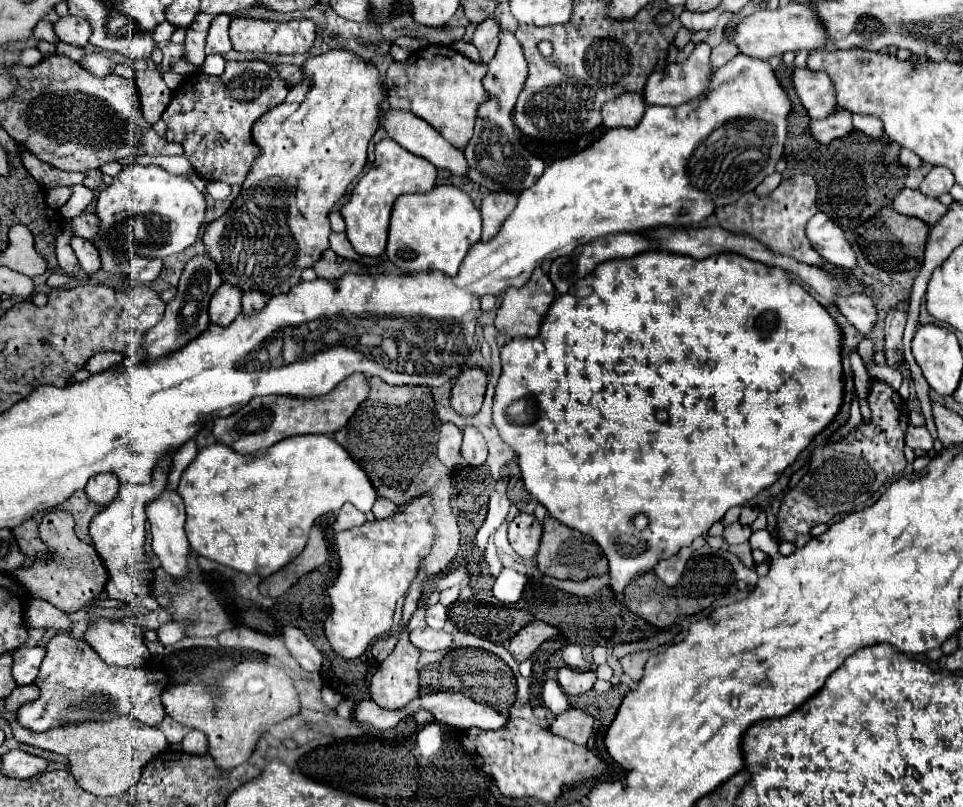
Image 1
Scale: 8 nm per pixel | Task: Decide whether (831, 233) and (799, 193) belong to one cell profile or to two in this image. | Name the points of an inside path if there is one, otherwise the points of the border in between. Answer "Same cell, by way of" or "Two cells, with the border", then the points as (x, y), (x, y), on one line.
Two cells, with the border (819, 210), (808, 221), (808, 224), (805, 228), (805, 234), (808, 238), (808, 241), (812, 244), (812, 247), (825, 259), (825, 262)

